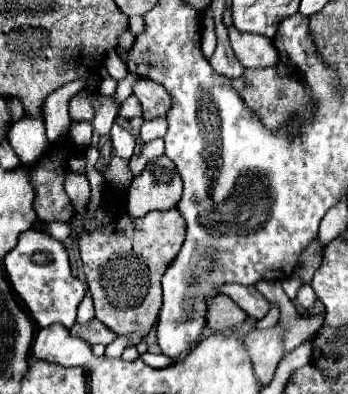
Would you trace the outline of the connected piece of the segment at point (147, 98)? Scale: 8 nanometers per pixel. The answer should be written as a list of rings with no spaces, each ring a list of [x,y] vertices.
[[[144,78],[136,82],[134,94],[142,102],[142,116],[145,120],[152,120],[156,116],[166,116],[168,108],[172,106],[172,96],[168,96],[166,88],[162,84],[156,84]]]

